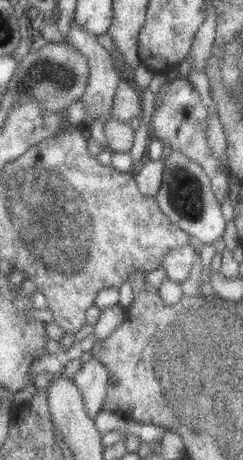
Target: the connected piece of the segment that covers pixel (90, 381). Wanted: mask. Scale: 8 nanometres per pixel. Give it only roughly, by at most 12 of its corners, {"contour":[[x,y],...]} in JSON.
{"contour":[[94,358],[71,380],[91,418],[105,398],[108,372]]}

